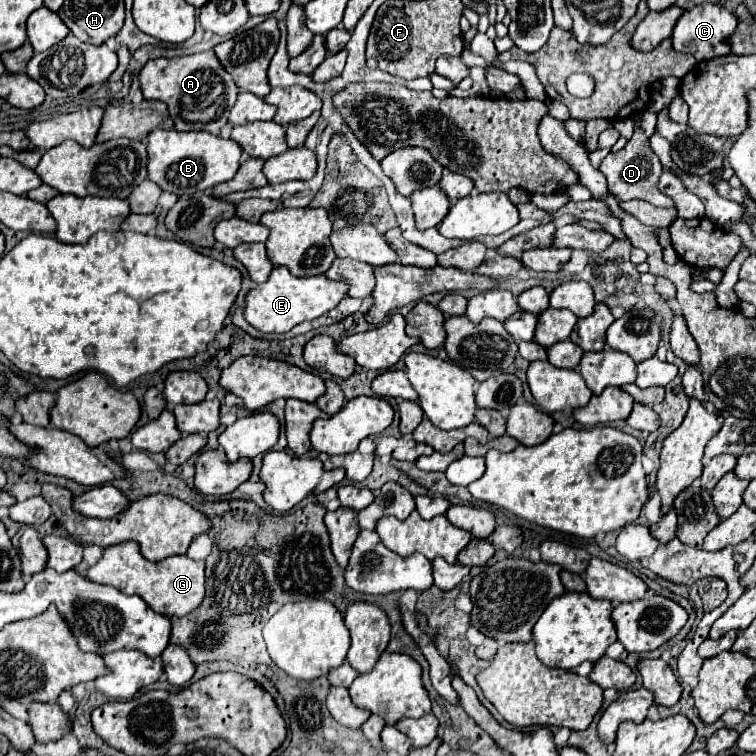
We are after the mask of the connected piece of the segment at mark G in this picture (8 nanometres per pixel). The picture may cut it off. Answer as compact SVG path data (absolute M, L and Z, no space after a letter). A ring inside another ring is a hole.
M122 542L116 546L108 546L104 556L88 570L88 578L98 584L108 584L124 594L138 594L142 600L154 610L164 616L186 616L196 610L204 596L206 596L206 566L204 562L196 562L188 556L170 556L160 562L148 562L138 542Z

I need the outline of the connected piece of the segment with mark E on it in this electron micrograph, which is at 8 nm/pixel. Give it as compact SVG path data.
M280 266L280 268L272 270L270 278L264 284L258 284L256 288L252 288L248 292L244 318L256 330L282 334L282 332L292 330L300 322L314 320L314 318L326 314L346 296L346 292L348 292L348 286L344 286L344 282L332 282L324 274L310 276L310 278L296 278L288 272L288 268Z

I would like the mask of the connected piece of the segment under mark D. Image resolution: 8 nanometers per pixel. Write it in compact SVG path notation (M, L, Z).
M638 128L634 132L634 136L628 140L628 144L618 150L618 152L610 152L602 166L600 166L600 172L606 176L608 180L608 190L610 194L614 194L620 202L622 200L632 200L632 198L640 198L640 200L646 200L654 206L662 206L662 208L675 208L675 203L672 202L672 198L660 194L656 182L660 180L660 172L662 172L662 164L658 160L658 156L654 154L654 150L650 148L650 142L648 138L644 136L644 132Z

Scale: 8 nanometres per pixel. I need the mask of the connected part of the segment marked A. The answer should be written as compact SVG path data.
M212 50L182 58L150 60L138 78L146 100L162 100L168 104L174 130L178 132L206 130L210 134L220 134L220 128L228 124L228 114L240 92L236 82L232 82L232 74L220 66L220 60Z

